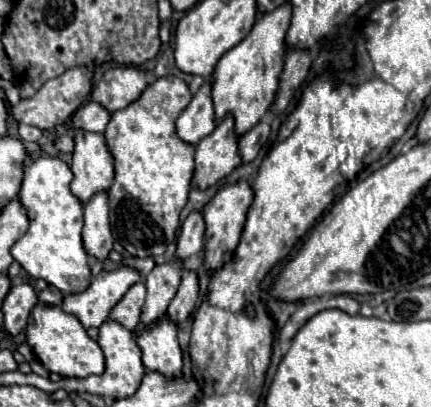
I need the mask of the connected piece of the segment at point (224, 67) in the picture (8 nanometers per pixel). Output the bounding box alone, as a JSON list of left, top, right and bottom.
[213,2,291,136]

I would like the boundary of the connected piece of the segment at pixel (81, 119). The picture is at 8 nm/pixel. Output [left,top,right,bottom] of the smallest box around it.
[73,100,111,132]

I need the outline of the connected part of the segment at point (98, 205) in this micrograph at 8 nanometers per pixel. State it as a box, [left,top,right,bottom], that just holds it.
[83,192,113,260]

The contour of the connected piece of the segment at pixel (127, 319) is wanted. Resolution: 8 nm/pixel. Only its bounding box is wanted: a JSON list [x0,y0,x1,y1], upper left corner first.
[109,282,147,330]

